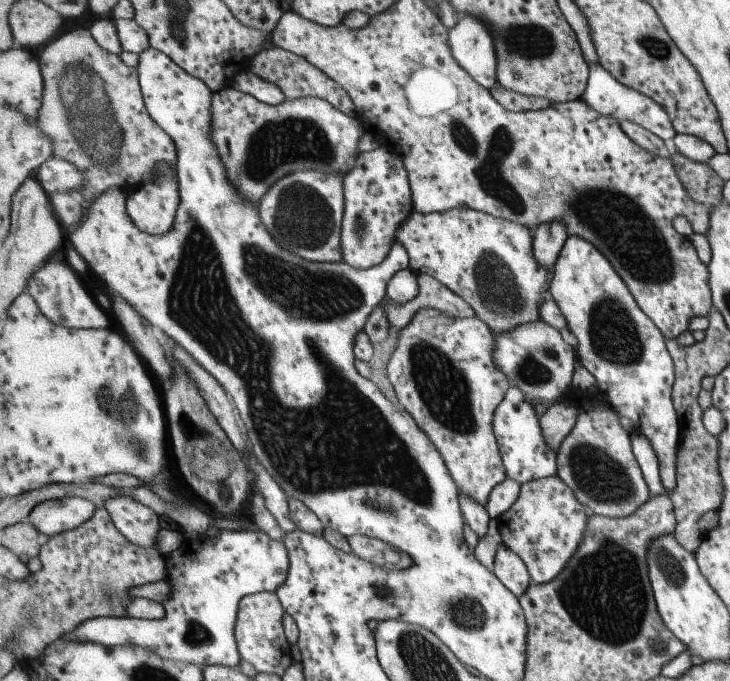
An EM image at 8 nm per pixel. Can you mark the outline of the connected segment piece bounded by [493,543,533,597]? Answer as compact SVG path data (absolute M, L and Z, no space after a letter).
M504 543L499 547L494 573L518 597L532 586L532 576L523 558Z

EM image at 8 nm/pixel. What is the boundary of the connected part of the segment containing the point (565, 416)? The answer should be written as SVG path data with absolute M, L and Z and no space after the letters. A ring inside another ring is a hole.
M557 402L550 408L543 408L541 428L545 432L545 440L551 450L559 452L563 441L577 426L579 410L566 402Z

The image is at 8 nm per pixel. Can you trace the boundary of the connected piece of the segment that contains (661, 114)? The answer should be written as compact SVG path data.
M591 64L590 74L588 86L582 97L583 102L587 102L593 110L597 110L597 112L601 112L605 116L616 118L618 121L633 121L635 124L650 130L653 134L657 134L668 143L672 143L675 136L677 136L676 128L669 113L656 100L632 88L627 88L625 84L621 84L621 81L617 80L616 76L613 76L612 72L605 70L602 64Z

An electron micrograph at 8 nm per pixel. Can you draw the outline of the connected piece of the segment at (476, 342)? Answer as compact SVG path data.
M425 308L399 333L385 377L394 387L400 405L439 448L461 492L475 496L481 504L486 504L496 486L507 480L501 448L493 430L493 419L511 390L512 381L493 362L495 339L492 328L478 316L457 318L435 308Z

